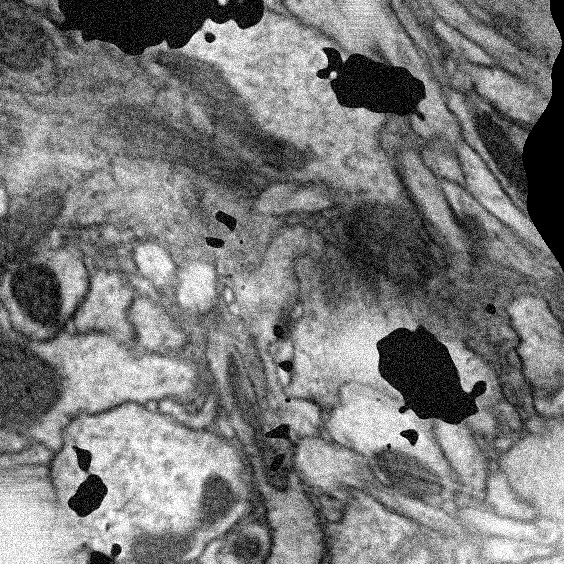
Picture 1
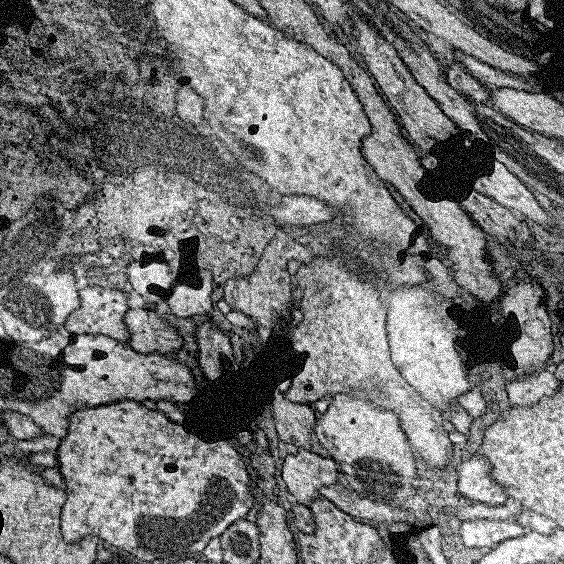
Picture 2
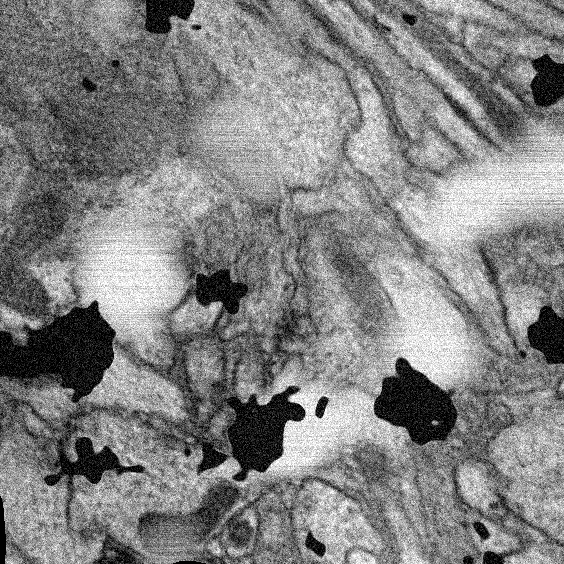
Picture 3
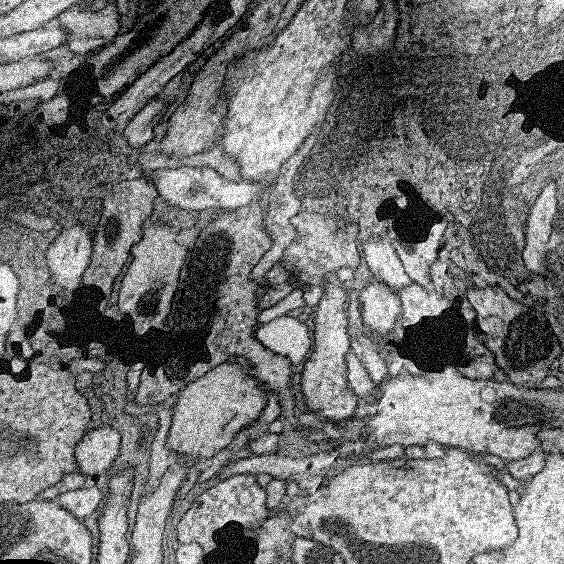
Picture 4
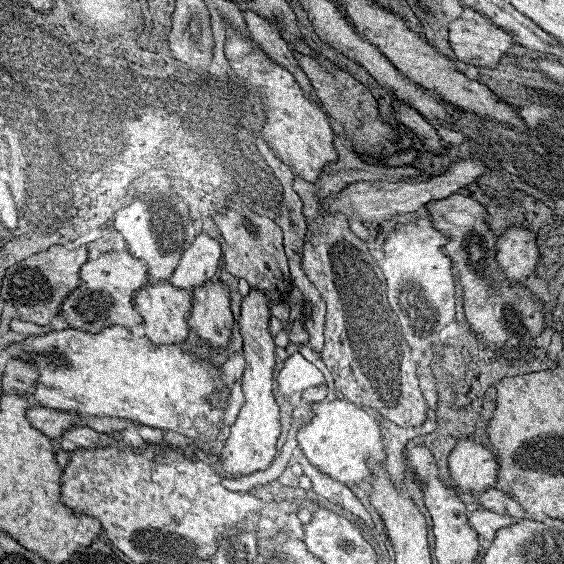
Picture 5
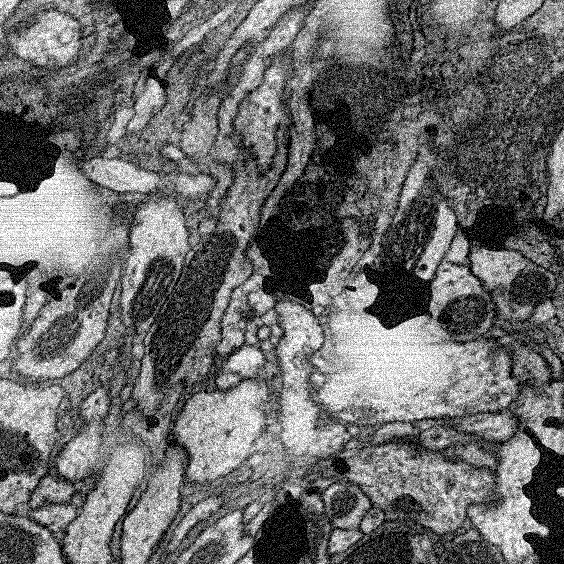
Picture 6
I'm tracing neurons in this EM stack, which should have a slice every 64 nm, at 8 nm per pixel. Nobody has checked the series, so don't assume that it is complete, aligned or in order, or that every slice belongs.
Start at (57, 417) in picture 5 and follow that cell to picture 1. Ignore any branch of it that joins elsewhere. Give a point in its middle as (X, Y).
(7, 443)

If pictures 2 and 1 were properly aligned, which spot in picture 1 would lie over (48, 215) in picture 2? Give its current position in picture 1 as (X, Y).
(54, 183)

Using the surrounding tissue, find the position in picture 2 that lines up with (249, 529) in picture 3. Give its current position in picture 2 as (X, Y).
(249, 538)

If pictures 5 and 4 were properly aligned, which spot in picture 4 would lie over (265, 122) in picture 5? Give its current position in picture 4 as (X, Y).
(304, 97)

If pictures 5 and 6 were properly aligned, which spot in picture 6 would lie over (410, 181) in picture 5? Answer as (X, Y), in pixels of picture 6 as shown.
(159, 173)

